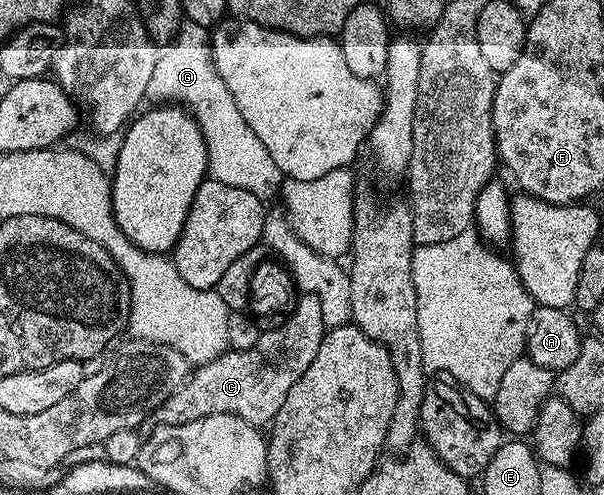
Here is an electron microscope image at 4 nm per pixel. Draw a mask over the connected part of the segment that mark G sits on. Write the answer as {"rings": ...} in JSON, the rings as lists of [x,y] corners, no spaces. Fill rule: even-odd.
{"rings":[[[189,21],[183,22],[174,38],[159,50],[156,69],[152,69],[152,77],[148,80],[147,96],[158,105],[177,105],[186,108],[190,116],[200,125],[200,133],[206,146],[206,169],[209,178],[224,181],[224,185],[233,185],[235,189],[248,189],[252,197],[269,201],[279,194],[284,182],[282,171],[272,161],[268,149],[260,142],[260,137],[248,129],[248,121],[244,121],[244,113],[240,113],[240,105],[232,93],[228,93],[228,85],[224,85],[224,77],[216,69],[214,59],[210,56],[211,32],[204,25],[196,25]]]}

